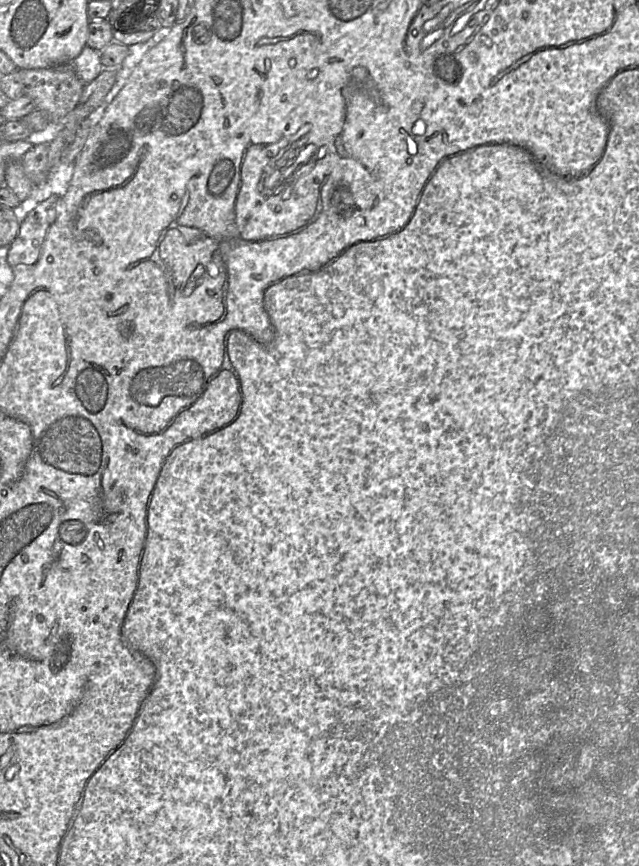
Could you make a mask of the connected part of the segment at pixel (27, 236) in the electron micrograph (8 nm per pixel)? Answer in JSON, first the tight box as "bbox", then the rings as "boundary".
{"bbox":[6,194,58,268],"boundary":[[[52,194],[22,220],[16,238],[6,248],[7,261],[12,268],[37,262],[45,236],[56,219],[58,200]]]}

